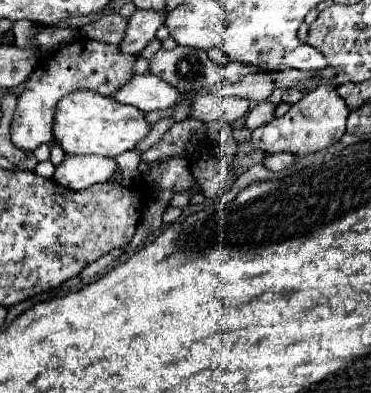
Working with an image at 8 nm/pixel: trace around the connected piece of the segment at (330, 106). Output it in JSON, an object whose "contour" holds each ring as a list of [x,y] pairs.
{"contour":[[[318,85],[314,91],[304,95],[298,103],[290,107],[284,117],[272,119],[270,123],[252,131],[252,145],[264,153],[280,153],[290,151],[296,155],[316,153],[320,149],[336,143],[346,131],[346,119],[350,109],[344,105],[344,99],[336,93],[334,85]]]}

